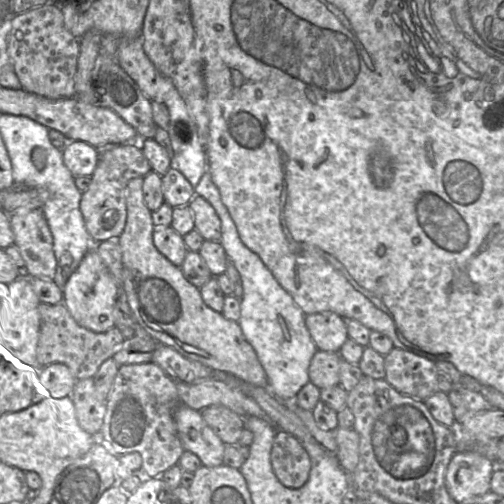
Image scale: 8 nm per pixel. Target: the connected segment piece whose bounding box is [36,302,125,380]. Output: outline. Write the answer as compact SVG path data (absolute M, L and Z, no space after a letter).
M62 302L58 304L40 303L38 311L39 340L36 349L38 365L62 363L69 368L76 380L92 378L101 364L111 358L125 340L121 332L115 327L106 332L95 333L79 326Z

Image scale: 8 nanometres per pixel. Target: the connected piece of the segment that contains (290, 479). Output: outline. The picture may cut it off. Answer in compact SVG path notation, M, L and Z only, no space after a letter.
M275 433L269 447L268 461L273 476L284 488L297 490L307 482L310 458L291 435Z

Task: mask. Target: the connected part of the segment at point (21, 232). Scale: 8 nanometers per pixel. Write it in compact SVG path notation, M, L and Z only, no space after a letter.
M41 210L18 212L10 215L14 245L25 263L29 277L53 281L56 273L56 258L53 252L53 236Z

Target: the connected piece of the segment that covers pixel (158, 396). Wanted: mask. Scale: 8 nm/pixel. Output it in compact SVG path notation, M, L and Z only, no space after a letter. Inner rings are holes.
M151 364L119 366L105 405L103 426L98 438L115 455L138 453L142 459L140 475L143 479L159 479L166 471L176 466L178 458L183 453L172 424L172 413L178 405L178 394L176 386L165 379Z

